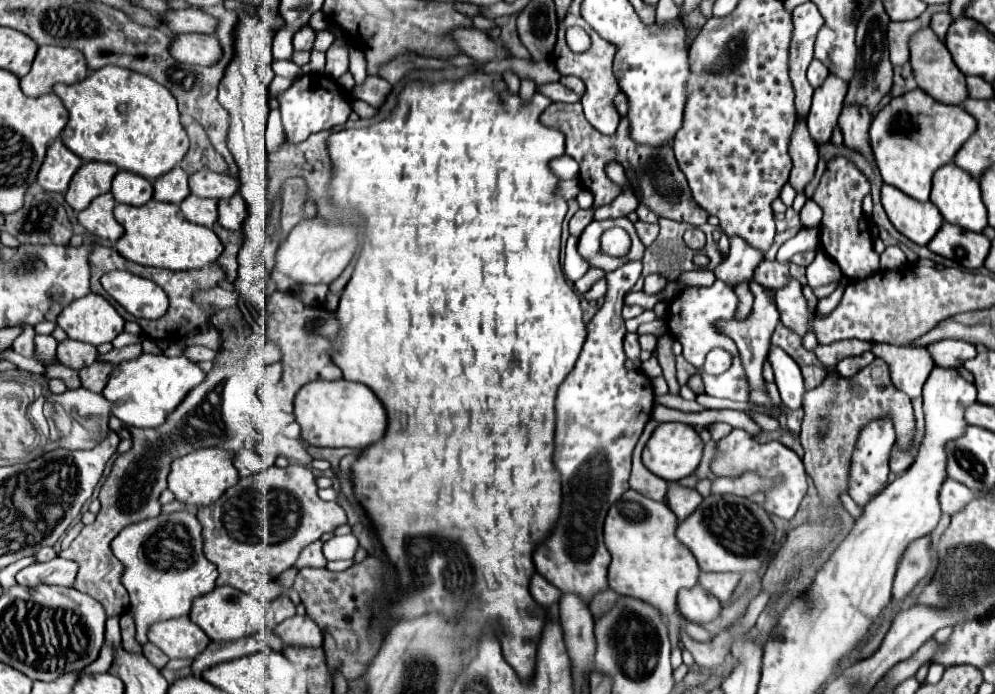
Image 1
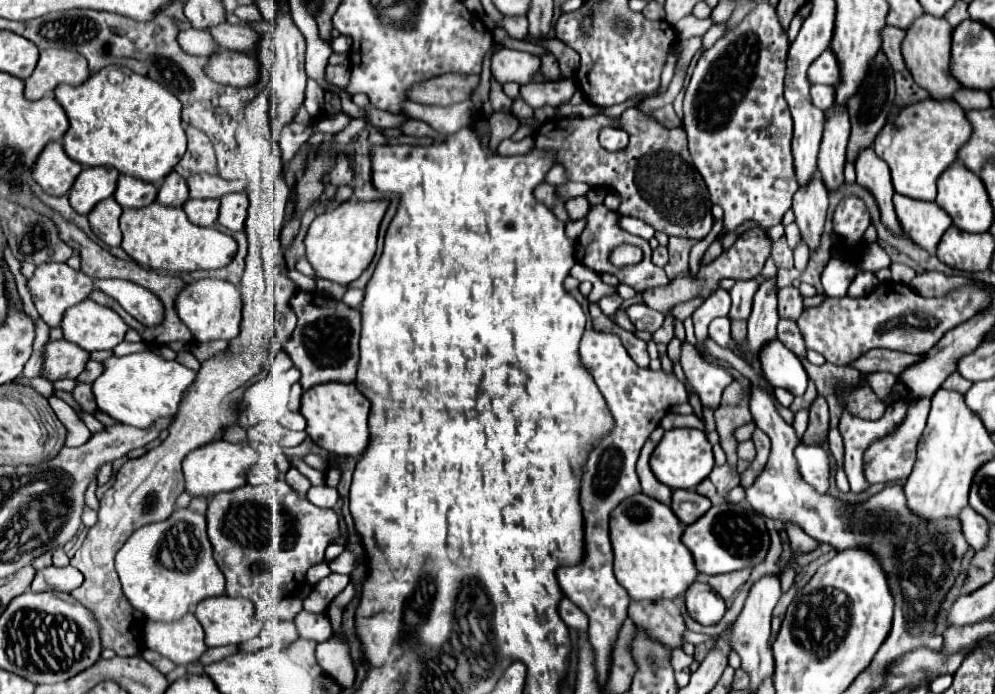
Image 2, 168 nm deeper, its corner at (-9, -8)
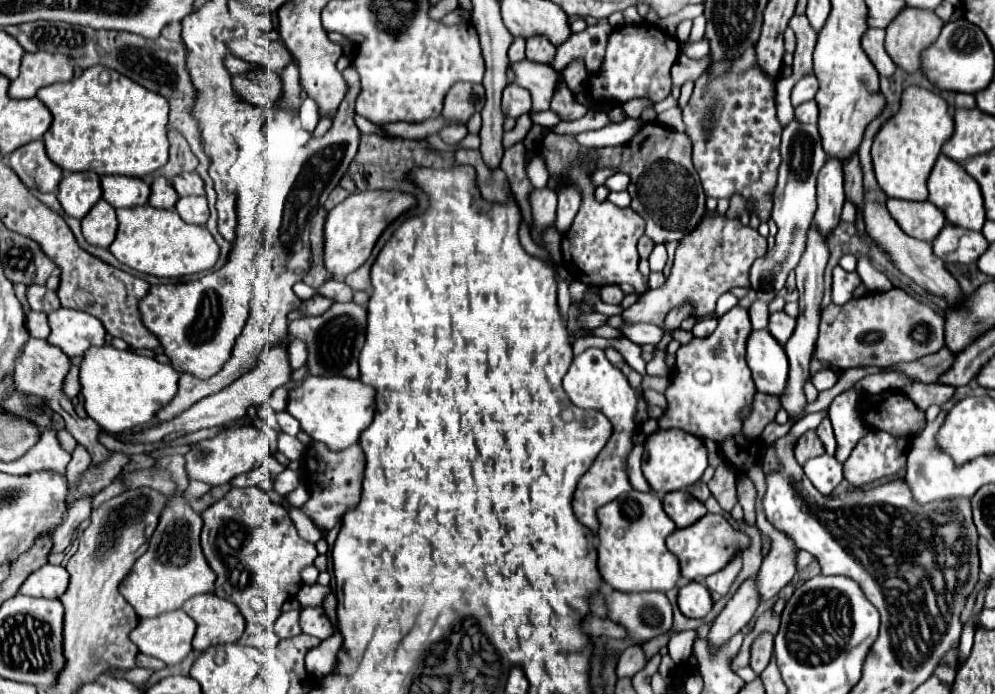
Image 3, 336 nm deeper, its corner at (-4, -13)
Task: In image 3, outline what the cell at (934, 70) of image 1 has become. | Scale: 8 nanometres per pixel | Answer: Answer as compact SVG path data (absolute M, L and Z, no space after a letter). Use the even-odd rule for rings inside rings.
M905 8L885 28L885 46L893 62L905 72L921 70L921 54L939 38L943 20L931 10Z

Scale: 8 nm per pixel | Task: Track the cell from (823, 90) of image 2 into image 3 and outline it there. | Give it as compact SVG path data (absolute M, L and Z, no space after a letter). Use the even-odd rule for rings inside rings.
M807 100L803 104L799 104L795 108L795 116L799 122L809 122L809 124L817 124L817 116L819 116L819 106L815 100Z

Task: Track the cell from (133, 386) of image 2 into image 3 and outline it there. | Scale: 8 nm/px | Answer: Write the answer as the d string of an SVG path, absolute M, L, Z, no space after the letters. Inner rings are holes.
M113 346L89 348L83 356L79 376L85 412L105 432L121 432L151 422L155 414L175 398L179 382L173 366L133 352L121 352Z

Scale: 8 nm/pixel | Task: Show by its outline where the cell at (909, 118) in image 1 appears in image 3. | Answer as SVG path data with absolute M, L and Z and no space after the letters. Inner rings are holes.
M919 86L905 88L899 112L881 126L871 148L877 184L883 188L883 192L889 198L927 200L927 178L953 130L953 116L941 96Z

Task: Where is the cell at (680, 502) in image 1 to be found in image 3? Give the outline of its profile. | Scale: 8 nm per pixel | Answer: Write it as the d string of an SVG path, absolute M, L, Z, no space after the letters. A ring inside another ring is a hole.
M687 490L665 494L663 508L665 508L667 516L677 524L677 528L687 528L707 514L705 504L701 504L697 498L693 498Z

